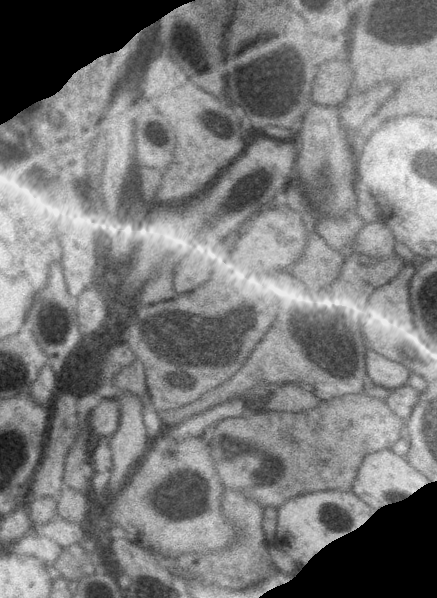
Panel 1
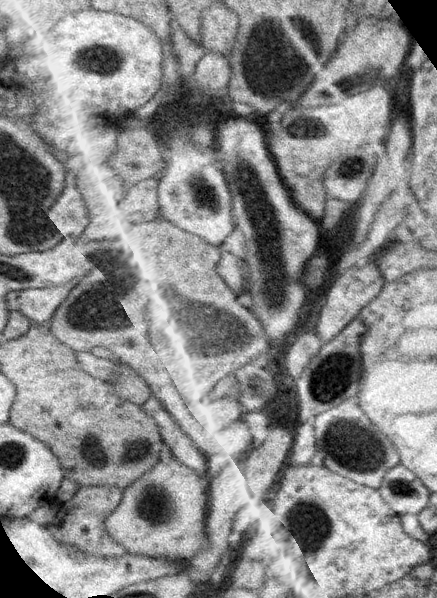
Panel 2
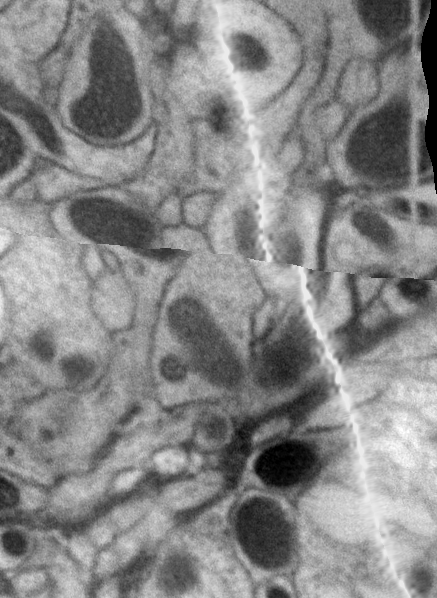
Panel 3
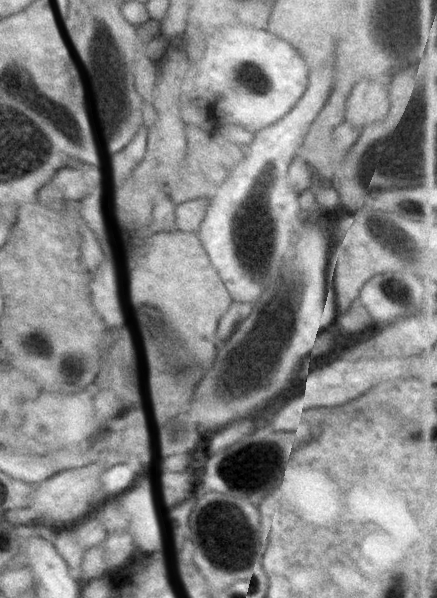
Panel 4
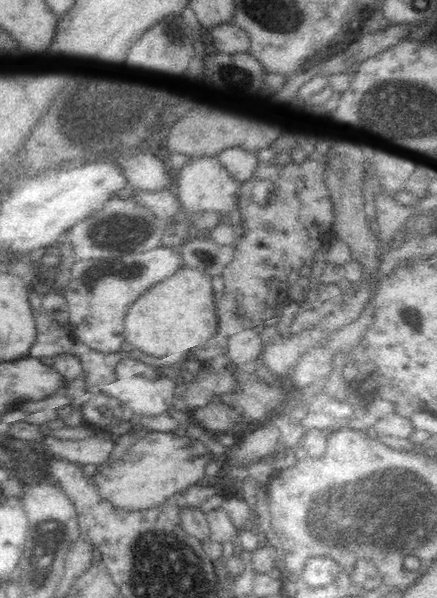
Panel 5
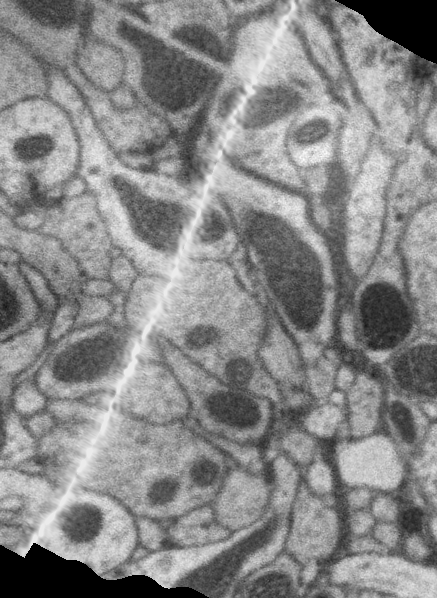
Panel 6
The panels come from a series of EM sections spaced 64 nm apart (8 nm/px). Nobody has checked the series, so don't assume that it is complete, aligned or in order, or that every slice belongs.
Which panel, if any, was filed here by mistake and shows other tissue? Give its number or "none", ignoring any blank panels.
5

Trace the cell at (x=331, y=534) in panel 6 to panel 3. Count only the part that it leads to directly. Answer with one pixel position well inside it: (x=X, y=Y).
(x=74, y=492)

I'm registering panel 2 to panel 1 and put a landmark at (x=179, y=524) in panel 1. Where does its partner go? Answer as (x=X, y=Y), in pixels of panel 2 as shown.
(x=146, y=534)

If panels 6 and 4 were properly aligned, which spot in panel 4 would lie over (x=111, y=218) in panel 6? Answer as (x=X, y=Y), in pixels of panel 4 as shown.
(x=232, y=180)

